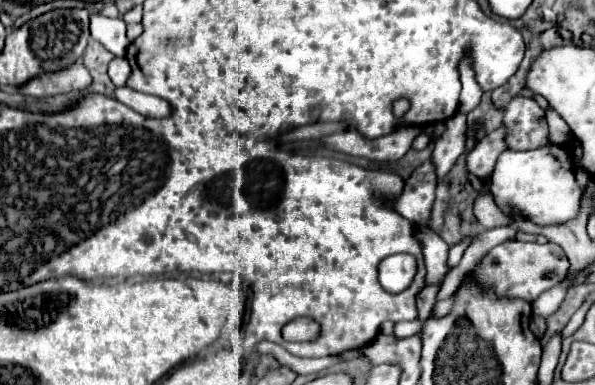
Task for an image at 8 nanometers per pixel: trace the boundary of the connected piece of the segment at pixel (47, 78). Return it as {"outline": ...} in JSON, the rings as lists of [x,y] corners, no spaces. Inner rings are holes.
{"outline":[[[80,60],[72,62],[70,66],[58,70],[58,72],[42,72],[34,76],[32,80],[16,86],[18,92],[28,96],[56,96],[56,94],[68,94],[68,92],[82,92],[92,82],[88,70]]]}

